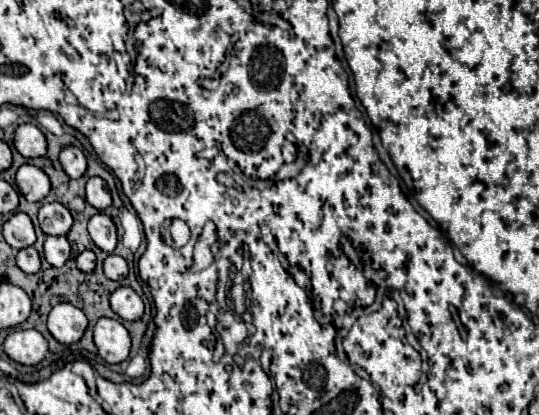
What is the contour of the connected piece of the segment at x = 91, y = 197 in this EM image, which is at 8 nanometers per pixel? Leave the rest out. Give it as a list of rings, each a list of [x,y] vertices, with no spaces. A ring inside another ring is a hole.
[[[89,178],[85,184],[85,200],[91,206],[97,206],[97,210],[105,210],[107,206],[111,206],[111,194],[107,188],[107,182],[103,178]]]

